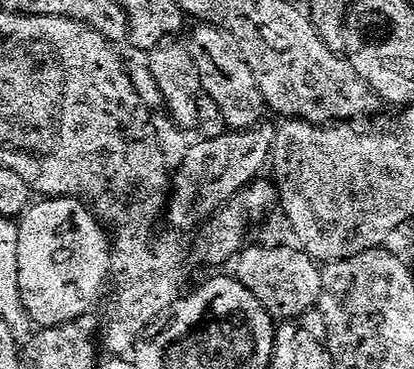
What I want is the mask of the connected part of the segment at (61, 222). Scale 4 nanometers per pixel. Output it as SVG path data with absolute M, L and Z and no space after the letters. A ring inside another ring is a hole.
M46 197L38 204L30 205L16 224L16 245L42 245L44 231L48 237L48 251L42 251L42 247L16 247L19 255L19 297L28 319L30 315L31 321L38 323L39 328L60 327L87 314L97 301L106 278L112 275L112 243L93 210L77 197ZM56 261L60 261L62 267L54 267ZM74 281L78 281L78 287L68 287Z

